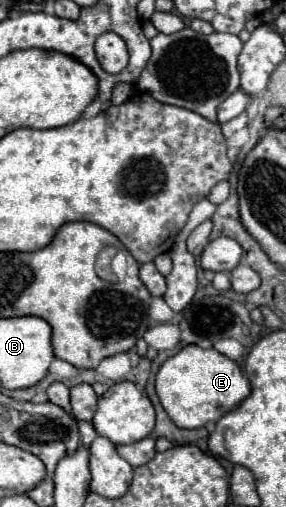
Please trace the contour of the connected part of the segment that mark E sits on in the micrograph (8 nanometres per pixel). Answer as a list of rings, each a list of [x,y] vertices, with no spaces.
[[[188,345],[164,361],[156,375],[156,393],[164,411],[178,427],[198,429],[208,421],[218,421],[224,413],[238,407],[250,395],[250,383],[240,367],[214,347],[202,349],[198,345]]]

